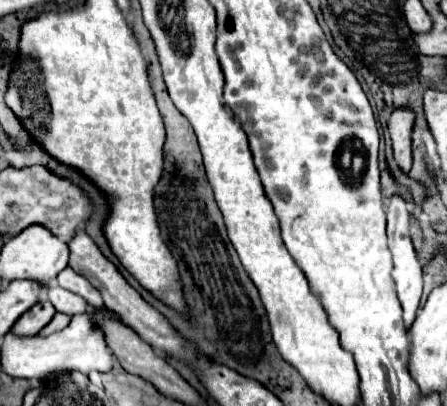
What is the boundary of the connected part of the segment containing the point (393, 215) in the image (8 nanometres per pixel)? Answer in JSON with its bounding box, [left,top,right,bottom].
[387,194,423,328]

